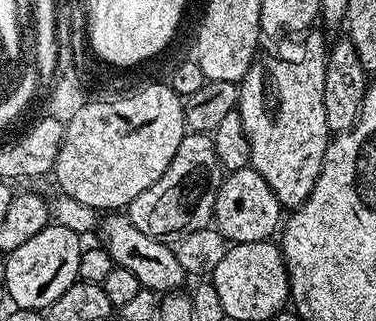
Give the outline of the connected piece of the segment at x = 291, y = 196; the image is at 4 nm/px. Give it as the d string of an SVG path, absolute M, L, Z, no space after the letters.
M312 34L308 35L309 62L296 66L285 58L258 57L241 79L237 96L236 110L243 120L243 132L247 132L249 165L267 180L279 204L289 212L311 196L331 141L323 108L327 42Z

